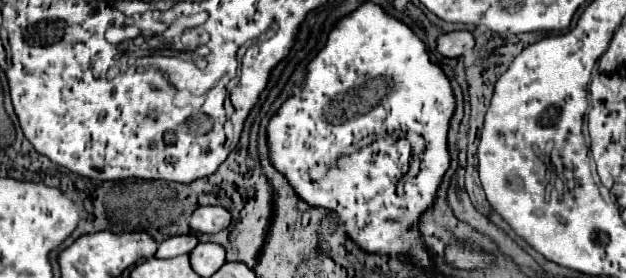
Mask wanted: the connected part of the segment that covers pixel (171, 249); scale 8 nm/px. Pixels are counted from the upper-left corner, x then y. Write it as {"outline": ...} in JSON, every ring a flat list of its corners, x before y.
{"outline":[[193,234,173,236,173,238,167,238,159,244,155,258,175,258,179,254,189,254,191,248,195,248,197,244,199,244,199,240]]}

